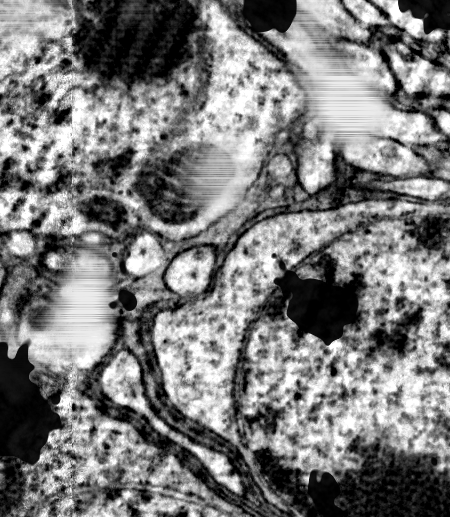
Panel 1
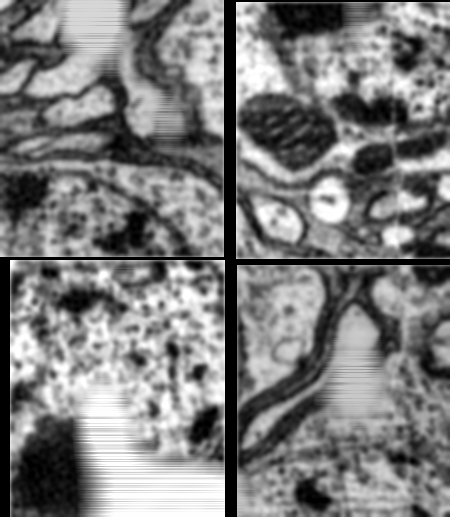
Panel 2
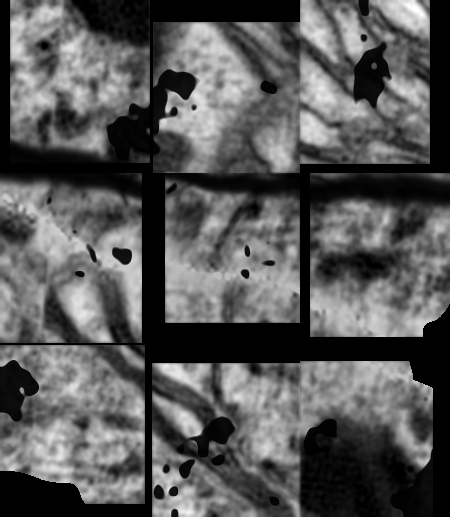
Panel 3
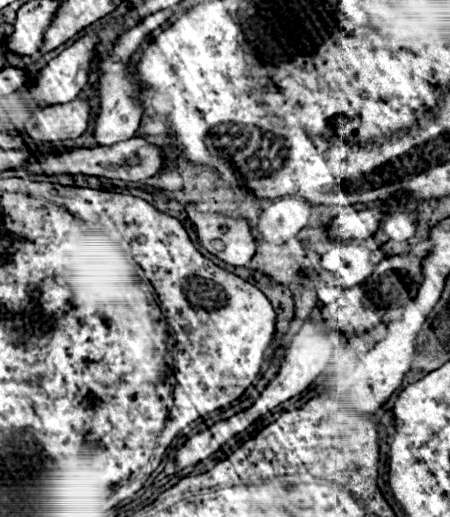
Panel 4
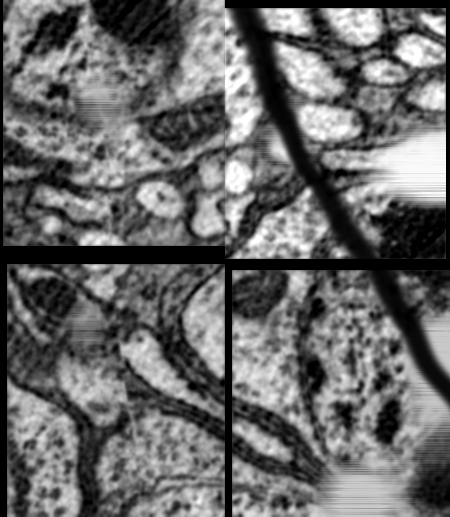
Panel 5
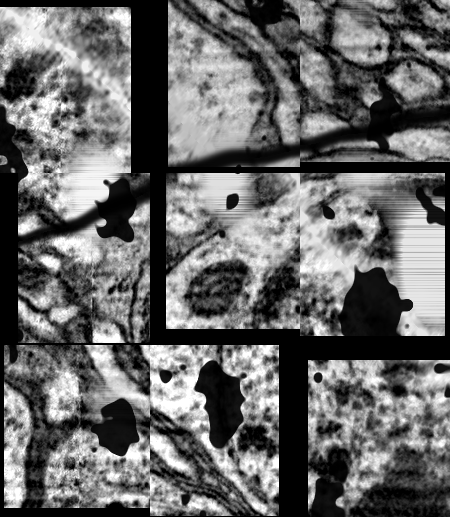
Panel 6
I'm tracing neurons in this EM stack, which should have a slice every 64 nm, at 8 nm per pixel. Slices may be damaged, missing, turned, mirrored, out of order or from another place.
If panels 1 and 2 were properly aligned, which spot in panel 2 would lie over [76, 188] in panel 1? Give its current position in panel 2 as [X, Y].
[390, 136]

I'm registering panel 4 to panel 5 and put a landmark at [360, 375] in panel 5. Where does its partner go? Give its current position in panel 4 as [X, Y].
[115, 389]

